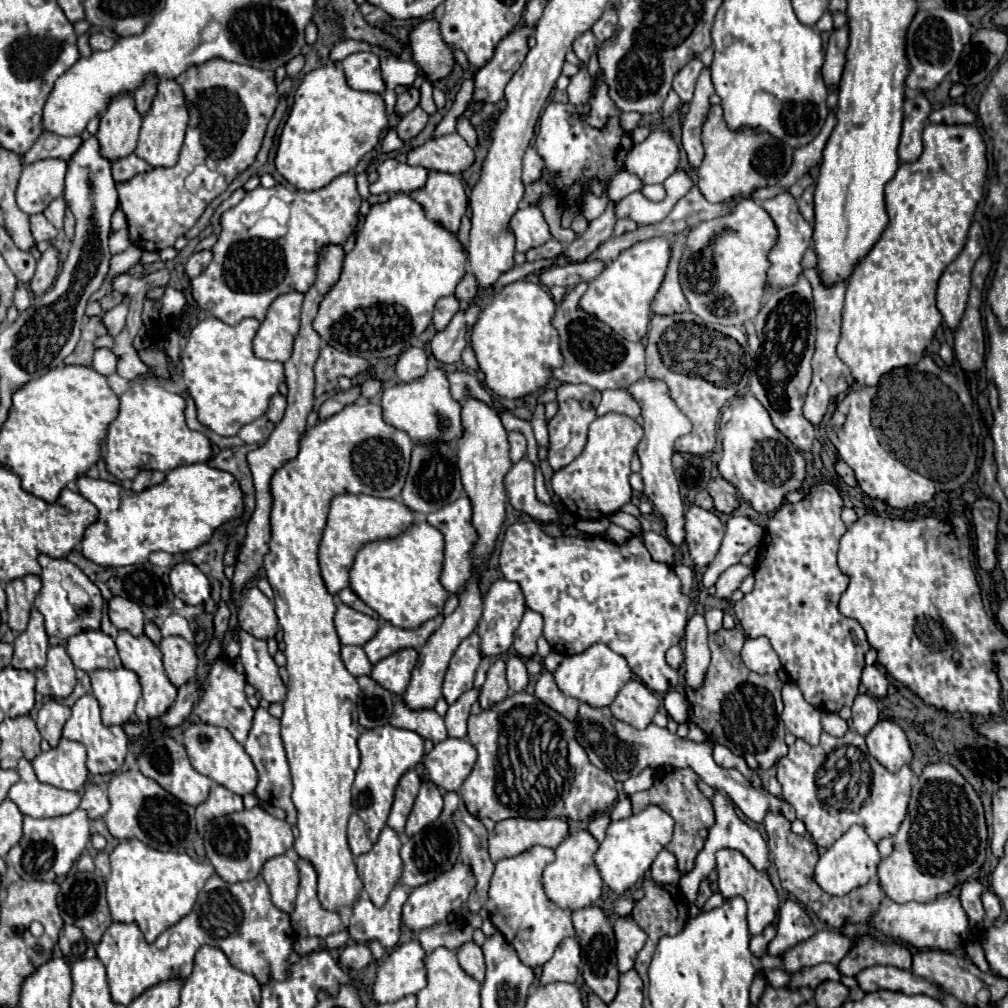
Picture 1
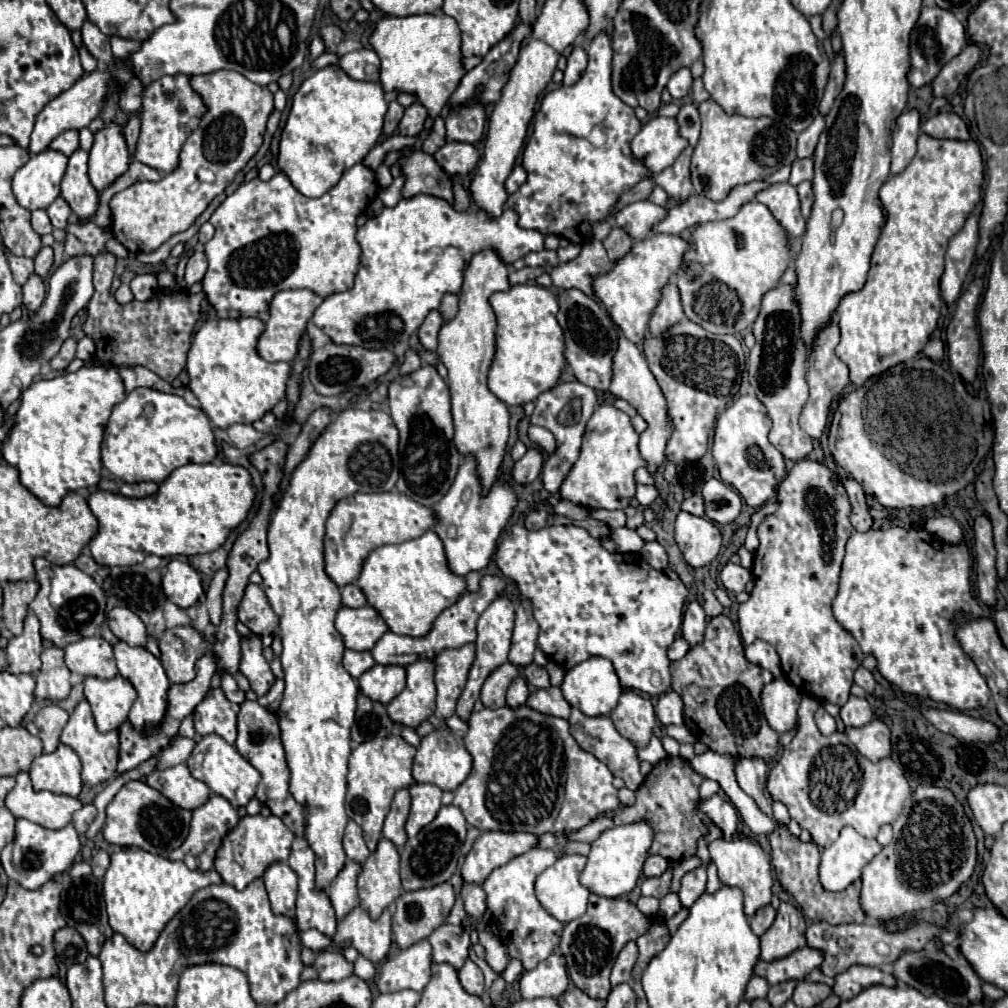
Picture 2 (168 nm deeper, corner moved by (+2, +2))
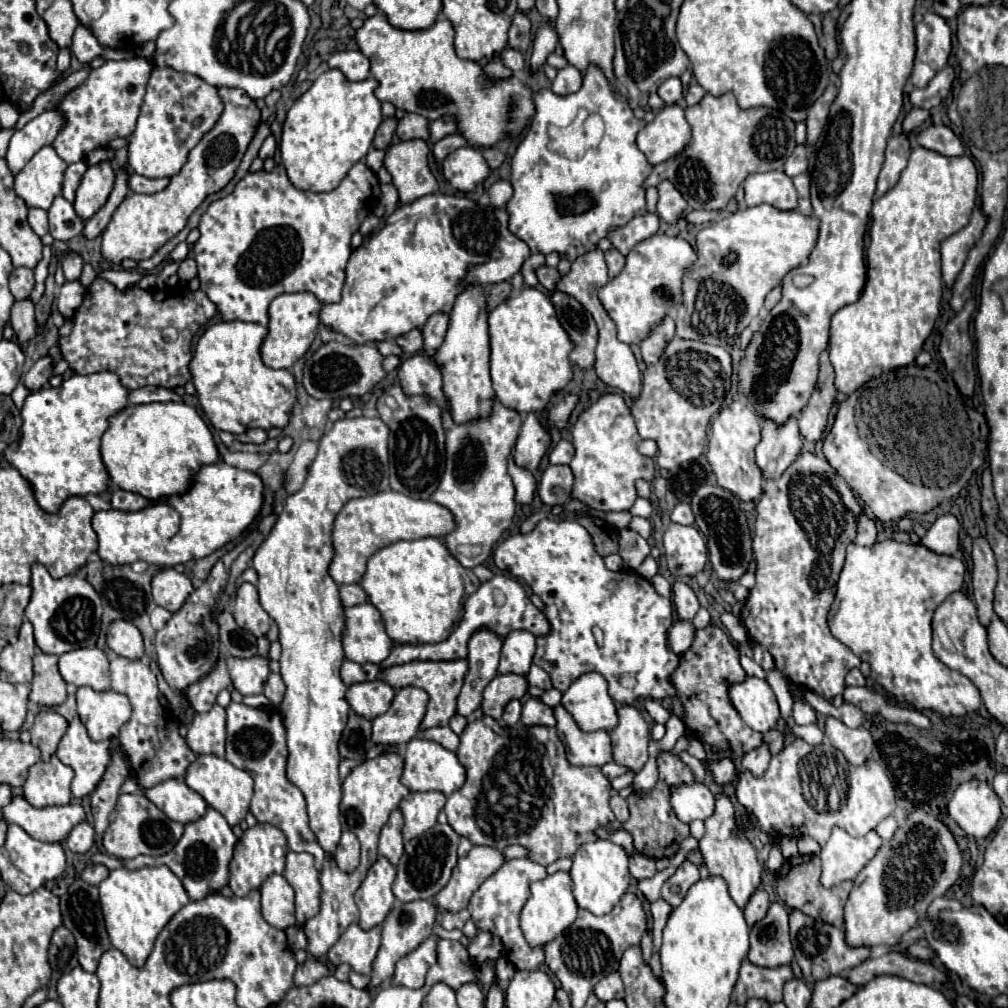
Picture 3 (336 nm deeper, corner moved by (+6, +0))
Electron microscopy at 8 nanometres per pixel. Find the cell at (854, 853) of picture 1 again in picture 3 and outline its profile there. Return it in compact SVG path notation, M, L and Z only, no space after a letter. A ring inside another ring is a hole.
M834 828L828 844L820 852L822 886L832 888L844 880L854 880L866 862L874 858L880 846L882 838L876 832L870 832L864 838L854 838L846 830Z

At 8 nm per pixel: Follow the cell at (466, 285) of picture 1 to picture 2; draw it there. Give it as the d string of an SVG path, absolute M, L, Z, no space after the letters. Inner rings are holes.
M446 294L442 298L442 304L440 304L438 310L440 310L444 322L450 322L456 316L456 312L458 312L458 296L456 294Z

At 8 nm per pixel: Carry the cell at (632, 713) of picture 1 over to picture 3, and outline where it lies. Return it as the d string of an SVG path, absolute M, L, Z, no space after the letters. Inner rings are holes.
M620 706L618 710L618 726L610 730L614 762L628 766L638 772L648 760L648 740L650 728L634 706Z

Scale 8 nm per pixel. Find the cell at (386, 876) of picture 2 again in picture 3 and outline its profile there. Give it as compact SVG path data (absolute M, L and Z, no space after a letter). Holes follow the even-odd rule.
M380 856L368 870L364 882L356 890L356 904L360 910L360 926L370 930L380 926L390 908L394 906L392 882L396 878L396 866Z

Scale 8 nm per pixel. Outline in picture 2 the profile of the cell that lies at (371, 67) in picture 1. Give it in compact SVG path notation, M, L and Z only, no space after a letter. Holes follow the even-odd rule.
M362 48L342 56L338 60L338 66L354 80L378 82L378 76L380 76L380 58L370 48Z

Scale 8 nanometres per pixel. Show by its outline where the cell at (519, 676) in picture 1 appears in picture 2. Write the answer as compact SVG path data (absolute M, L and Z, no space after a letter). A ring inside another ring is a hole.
M518 676L518 678L512 682L512 686L508 688L506 704L516 710L516 708L520 708L520 706L526 702L526 698L528 698L528 684L526 684L526 680L524 680L522 676Z

